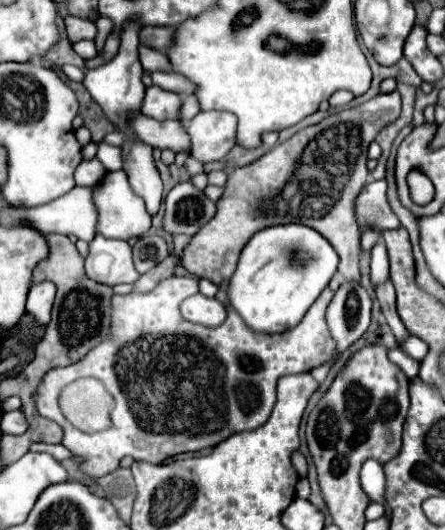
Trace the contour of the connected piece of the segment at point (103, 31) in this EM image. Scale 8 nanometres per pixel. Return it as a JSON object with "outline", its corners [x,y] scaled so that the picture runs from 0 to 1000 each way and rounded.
{"outline":[[[229,30],[222,32],[218,40],[220,42],[213,42],[213,47],[220,60],[211,77],[216,81],[220,102],[225,102],[231,96],[240,68],[249,62],[254,55],[254,43],[247,40],[247,36]]]}

